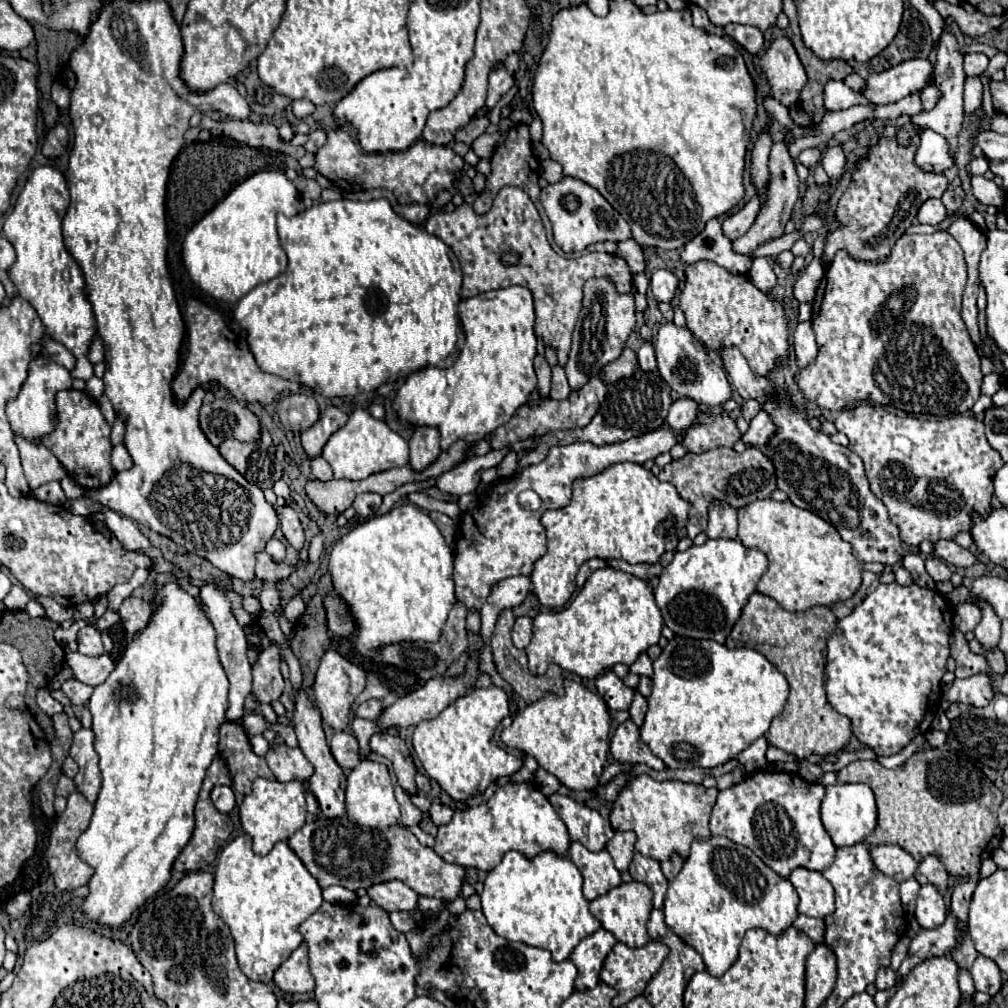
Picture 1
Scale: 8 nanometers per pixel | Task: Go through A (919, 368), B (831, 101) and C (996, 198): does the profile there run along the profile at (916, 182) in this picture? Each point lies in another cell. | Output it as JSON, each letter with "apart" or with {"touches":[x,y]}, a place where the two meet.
{"A":{"touches":[865,261]},"B":"apart","C":"apart"}

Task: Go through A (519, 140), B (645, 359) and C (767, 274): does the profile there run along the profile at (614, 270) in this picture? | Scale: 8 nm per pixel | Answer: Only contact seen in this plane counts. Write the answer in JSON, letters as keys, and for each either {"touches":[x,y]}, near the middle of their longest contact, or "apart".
{"A":{"touches":[536,209]},"B":"apart","C":"apart"}

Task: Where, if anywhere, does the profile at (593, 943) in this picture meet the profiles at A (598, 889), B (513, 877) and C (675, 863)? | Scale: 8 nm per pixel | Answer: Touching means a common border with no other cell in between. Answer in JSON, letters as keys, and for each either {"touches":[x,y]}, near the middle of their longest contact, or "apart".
{"A":"apart","B":{"touches":[582,939]},"C":"apart"}

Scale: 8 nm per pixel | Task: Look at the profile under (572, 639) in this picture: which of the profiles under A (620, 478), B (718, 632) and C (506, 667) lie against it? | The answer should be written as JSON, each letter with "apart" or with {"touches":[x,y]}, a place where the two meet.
{"A":{"touches":[562,606]},"B":{"touches":[658,607]},"C":{"touches":[545,671]}}

